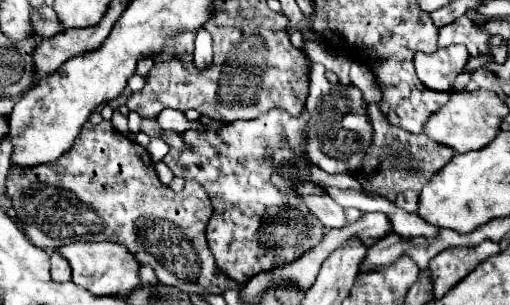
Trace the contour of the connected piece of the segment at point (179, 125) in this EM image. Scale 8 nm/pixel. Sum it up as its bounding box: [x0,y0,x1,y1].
[157,108,204,132]

